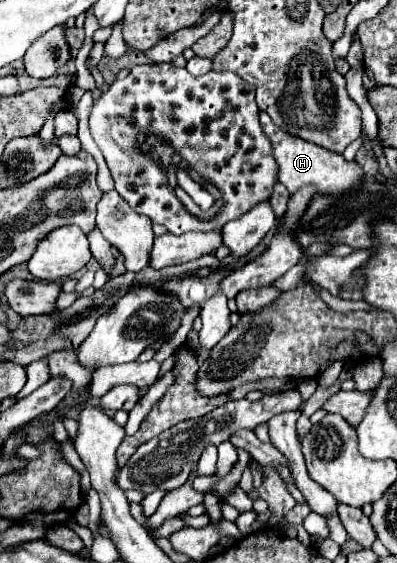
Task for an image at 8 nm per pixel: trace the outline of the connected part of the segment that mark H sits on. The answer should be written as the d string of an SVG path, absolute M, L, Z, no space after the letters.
M261 113L261 125L263 125L265 135L273 143L275 159L279 163L279 181L287 187L289 193L295 193L303 185L317 185L319 193L337 195L337 193L343 193L345 189L353 187L355 183L359 183L359 179L363 177L363 171L361 171L361 167L357 163L351 163L343 155L327 151L327 149L323 149L323 147L315 145L315 143L309 143L305 139L289 135L287 131L279 129L271 121L271 117L267 113Z

